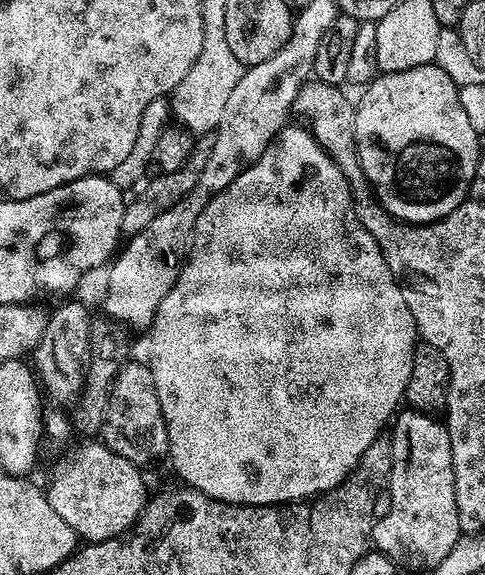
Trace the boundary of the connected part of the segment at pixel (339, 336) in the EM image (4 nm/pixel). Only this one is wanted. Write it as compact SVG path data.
M295 124L285 126L273 138L272 143L237 176L234 184L230 184L230 188L226 188L218 196L214 196L210 200L210 204L206 204L206 208L202 208L202 216L198 216L196 232L192 236L184 265L180 267L180 275L177 276L170 292L166 292L162 304L158 304L154 320L146 331L146 337L148 337L146 365L152 374L153 392L158 398L158 404L164 417L164 428L168 433L167 457L172 457L172 466L176 469L177 476L184 481L181 483L185 487L202 492L219 502L228 502L232 506L283 506L290 502L303 502L309 498L315 498L318 494L325 494L327 490L333 490L335 486L340 484L349 471L356 466L362 452L370 446L375 438L381 437L383 430L380 429L384 425L384 429L389 425L390 419L397 413L398 407L405 401L406 384L410 380L410 368L414 364L414 352L418 345L414 316L410 316L410 308L406 308L406 296L402 296L402 288L390 272L390 268L386 264L386 256L382 256L382 248L378 248L374 236L370 236L370 232L366 232L366 228L358 220L352 203L352 189L346 176L340 171L336 161L320 146L311 130L303 125L300 126L295 126Z

